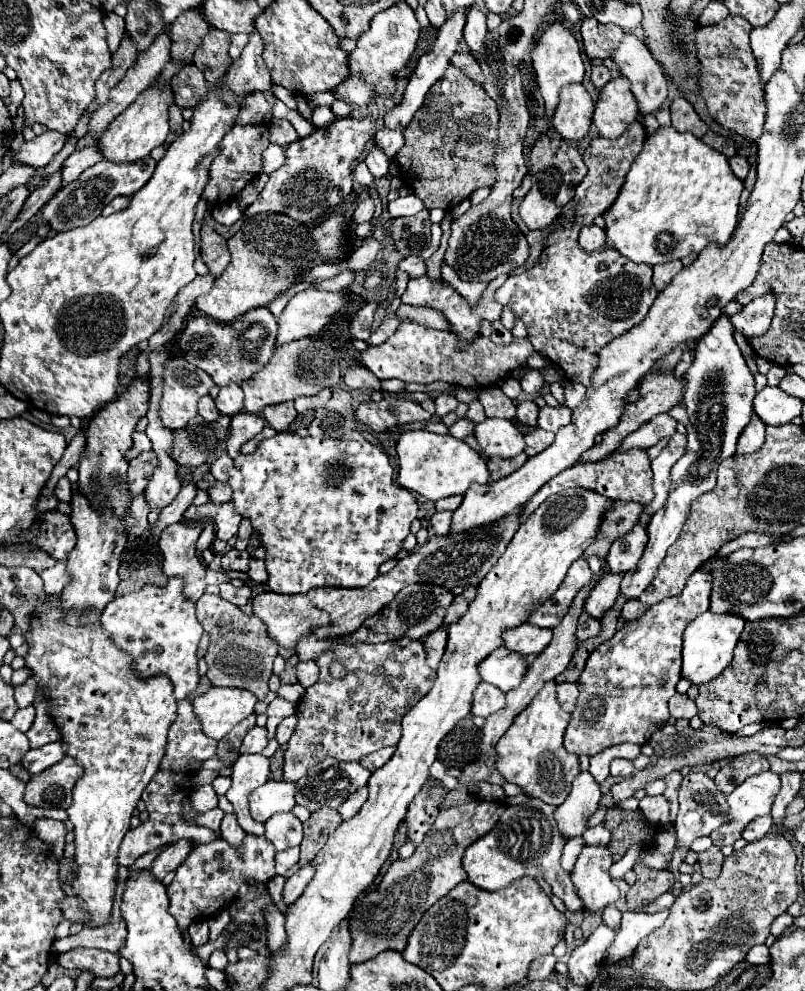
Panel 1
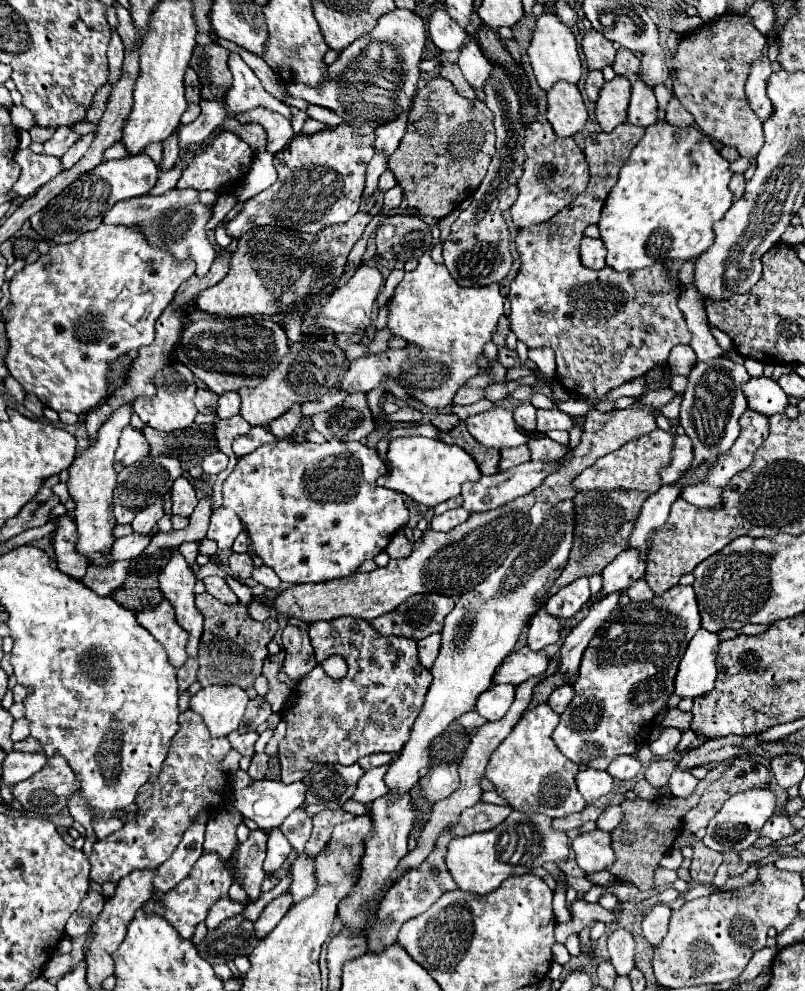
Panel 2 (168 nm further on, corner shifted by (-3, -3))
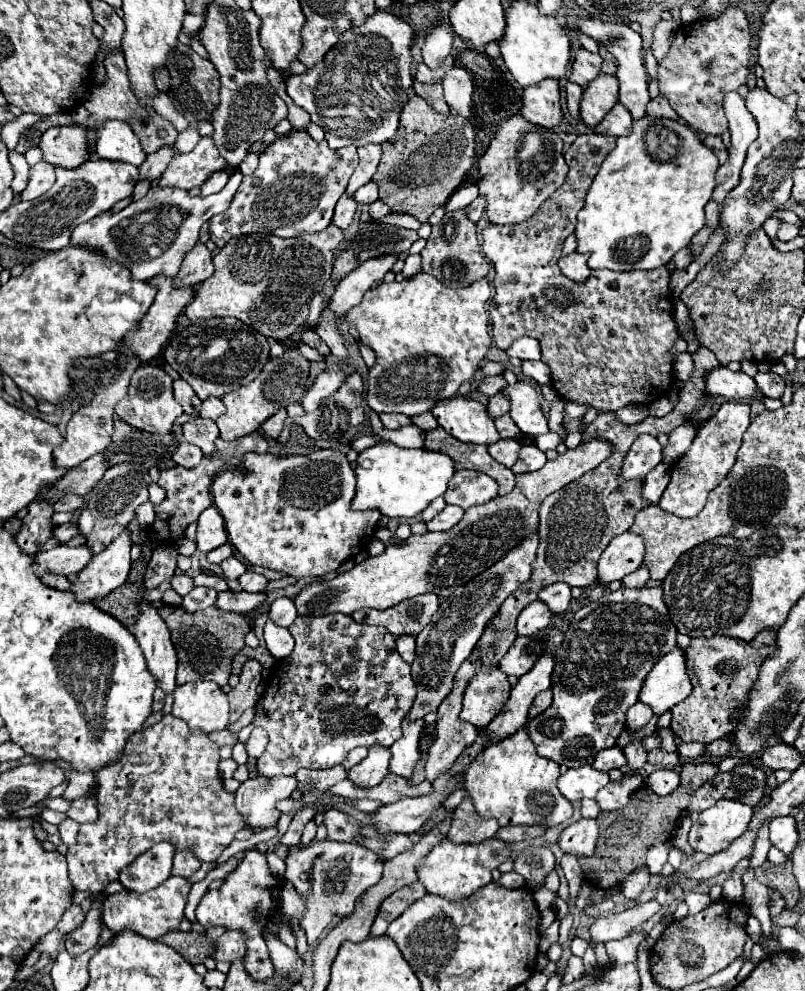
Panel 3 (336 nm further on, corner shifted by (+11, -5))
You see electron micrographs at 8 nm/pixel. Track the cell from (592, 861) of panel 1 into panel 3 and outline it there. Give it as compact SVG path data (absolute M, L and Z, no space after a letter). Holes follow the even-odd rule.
M581 818L561 832L559 846L563 852L569 852L573 856L589 856L595 850L597 836L599 836L597 822L593 818Z

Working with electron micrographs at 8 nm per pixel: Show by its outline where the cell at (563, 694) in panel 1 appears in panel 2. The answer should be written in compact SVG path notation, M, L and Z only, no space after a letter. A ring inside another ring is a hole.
M569 684L559 686L559 688L555 688L553 694L549 696L549 706L553 708L553 712L563 714L563 710L569 706L569 702L573 700L573 696L575 696L573 686L569 686Z

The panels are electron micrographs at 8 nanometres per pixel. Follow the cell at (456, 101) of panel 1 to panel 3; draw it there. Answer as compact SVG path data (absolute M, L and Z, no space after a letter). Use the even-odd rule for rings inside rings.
M413 94L401 110L395 138L381 144L381 148L383 156L373 176L373 182L379 186L379 200L383 200L391 212L411 214L419 222L427 222L471 170L475 162L475 132L469 118L457 118L453 114L441 116L423 98Z

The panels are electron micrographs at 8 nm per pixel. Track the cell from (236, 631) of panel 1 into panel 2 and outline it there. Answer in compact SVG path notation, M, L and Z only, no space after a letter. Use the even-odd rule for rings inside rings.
M211 594L197 596L197 608L203 610L203 640L199 644L199 672L197 680L201 686L211 684L235 684L243 690L251 688L255 678L261 676L263 662L269 656L267 644L275 636L279 624L275 618L267 618L257 622L251 618L243 604L223 604L215 600Z

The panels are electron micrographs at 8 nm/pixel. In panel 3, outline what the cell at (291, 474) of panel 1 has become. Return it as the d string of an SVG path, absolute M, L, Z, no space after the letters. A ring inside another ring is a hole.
M315 450L307 456L287 456L275 458L273 454L245 454L241 466L231 468L223 466L217 470L211 496L213 504L225 520L225 530L229 542L235 550L251 564L265 566L277 572L285 572L287 576L325 576L337 570L345 560L363 552L363 548L373 540L375 526L381 518L377 510L353 512L349 510L349 502L355 494L355 476L353 468L347 462L343 452L337 450Z

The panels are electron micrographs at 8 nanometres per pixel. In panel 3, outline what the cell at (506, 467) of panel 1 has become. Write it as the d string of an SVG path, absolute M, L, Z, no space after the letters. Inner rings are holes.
M501 440L501 442L495 442L489 446L489 454L501 462L503 466L511 468L515 462L517 462L517 456L519 456L519 448L521 444L517 440Z

